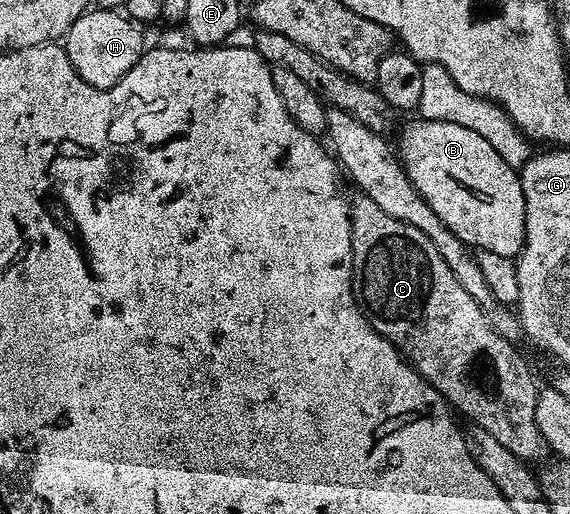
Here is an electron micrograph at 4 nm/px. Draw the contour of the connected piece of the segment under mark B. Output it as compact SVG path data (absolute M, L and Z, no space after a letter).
M414 118L402 130L397 144L395 140L395 156L423 202L466 246L512 258L521 255L521 247L525 245L525 203L518 169L503 162L499 153L480 134L475 134L475 130L467 130L467 126L455 122Z

